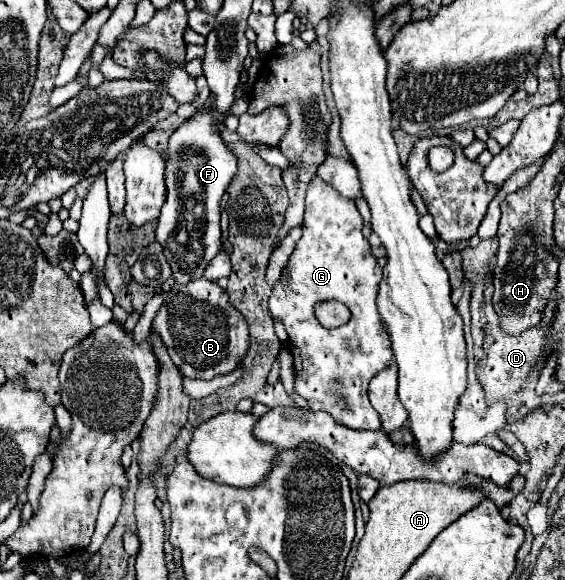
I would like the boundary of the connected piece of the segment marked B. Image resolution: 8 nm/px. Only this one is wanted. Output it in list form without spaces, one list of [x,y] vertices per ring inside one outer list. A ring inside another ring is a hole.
[[[205,277],[185,285],[175,283],[153,319],[153,329],[161,335],[181,375],[189,379],[213,379],[231,373],[239,367],[249,345],[249,329],[243,315],[229,305],[227,293]]]

